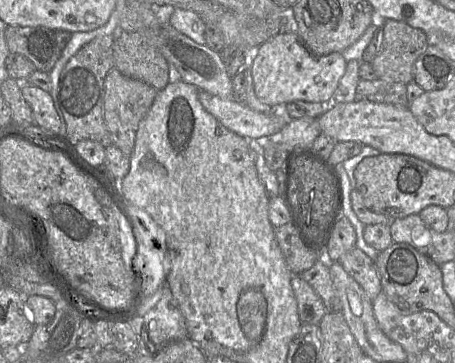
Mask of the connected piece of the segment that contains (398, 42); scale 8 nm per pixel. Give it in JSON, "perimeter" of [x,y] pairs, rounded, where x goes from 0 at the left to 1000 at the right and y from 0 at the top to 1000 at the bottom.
{"perimeter":[[[864,52],[846,55],[840,88],[837,127],[813,176],[831,215],[895,234],[908,223],[912,171],[941,124],[941,102],[925,80]]]}

